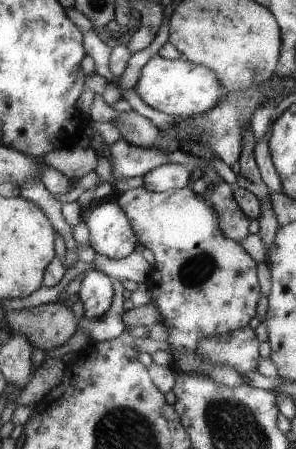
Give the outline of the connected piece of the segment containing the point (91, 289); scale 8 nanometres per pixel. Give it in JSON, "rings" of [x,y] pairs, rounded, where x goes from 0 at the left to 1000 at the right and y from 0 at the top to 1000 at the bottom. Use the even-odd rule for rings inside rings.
{"rings":[[[338,601],[291,608],[264,661],[284,673],[291,704],[318,710],[351,704],[385,670],[382,619]]]}

